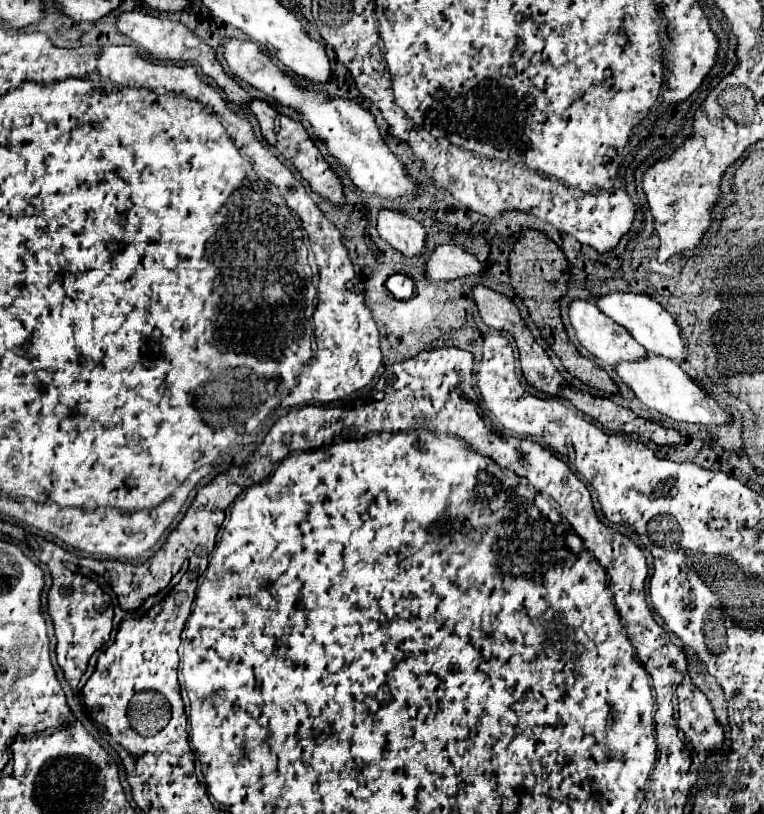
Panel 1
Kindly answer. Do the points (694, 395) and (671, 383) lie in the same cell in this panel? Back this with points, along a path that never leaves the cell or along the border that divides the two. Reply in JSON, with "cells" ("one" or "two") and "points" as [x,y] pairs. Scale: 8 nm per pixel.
{"cells":"one","points":[[683,394]]}

